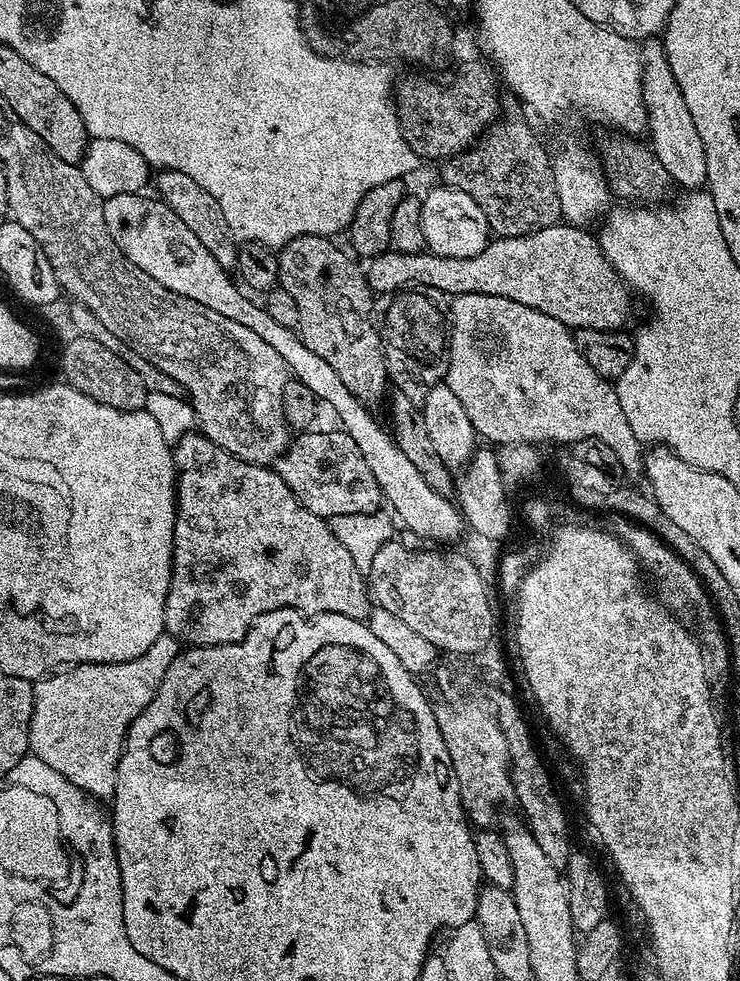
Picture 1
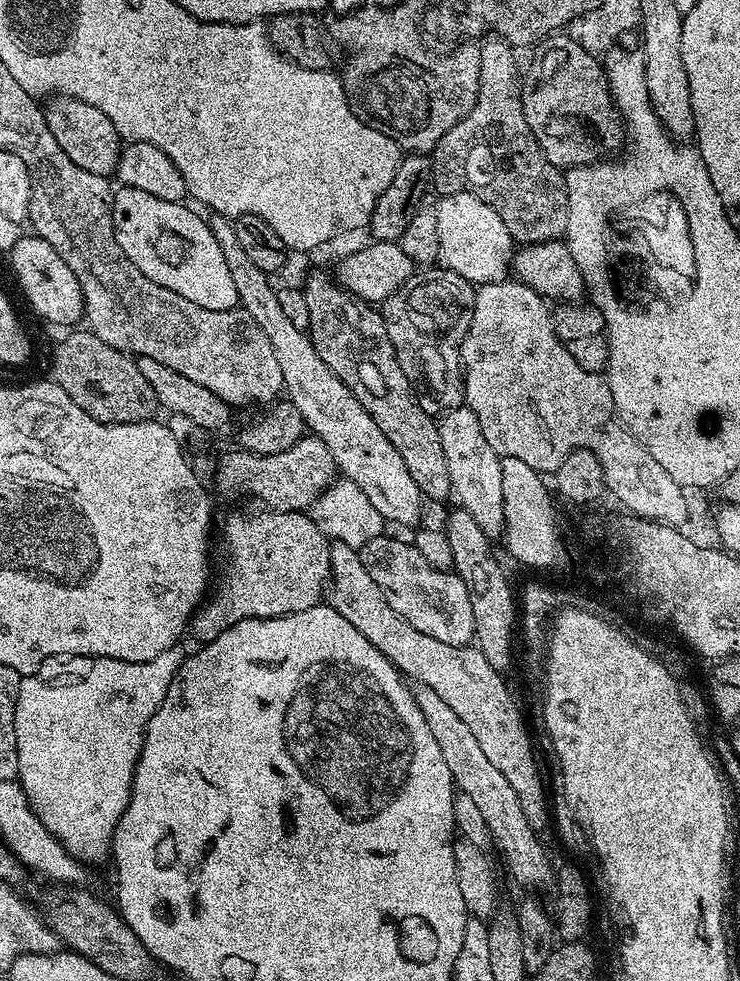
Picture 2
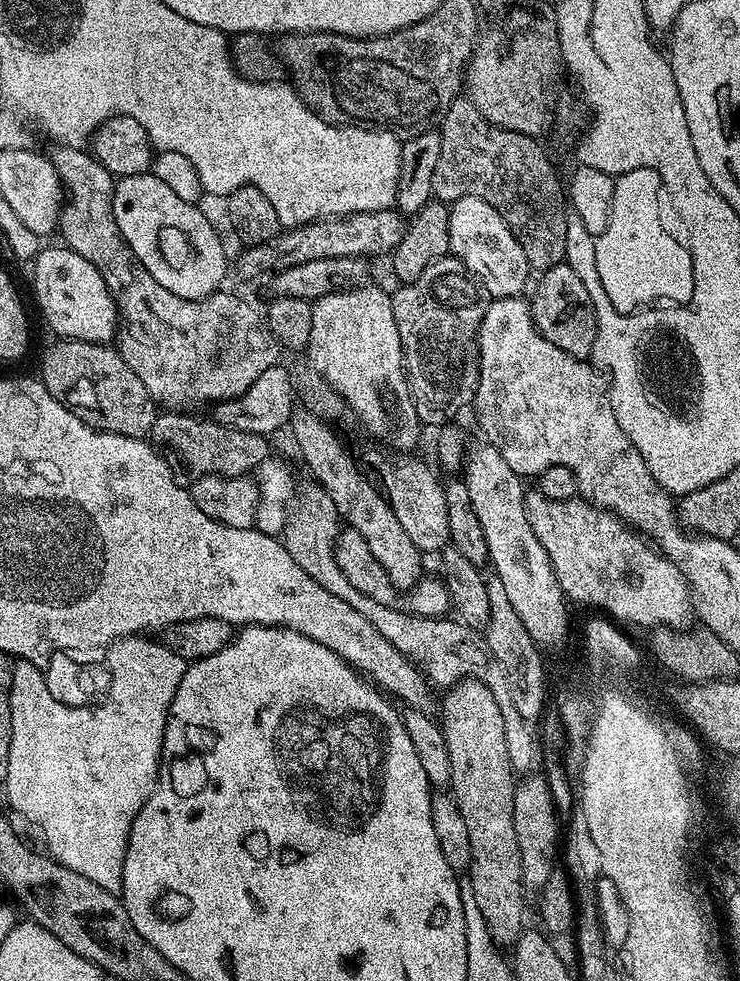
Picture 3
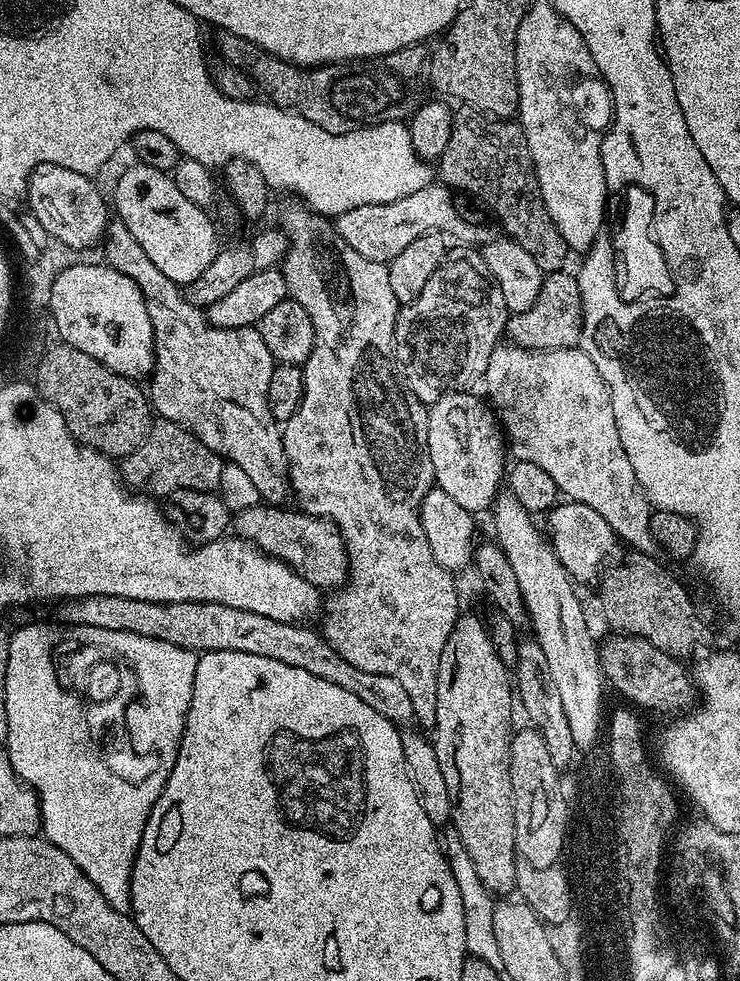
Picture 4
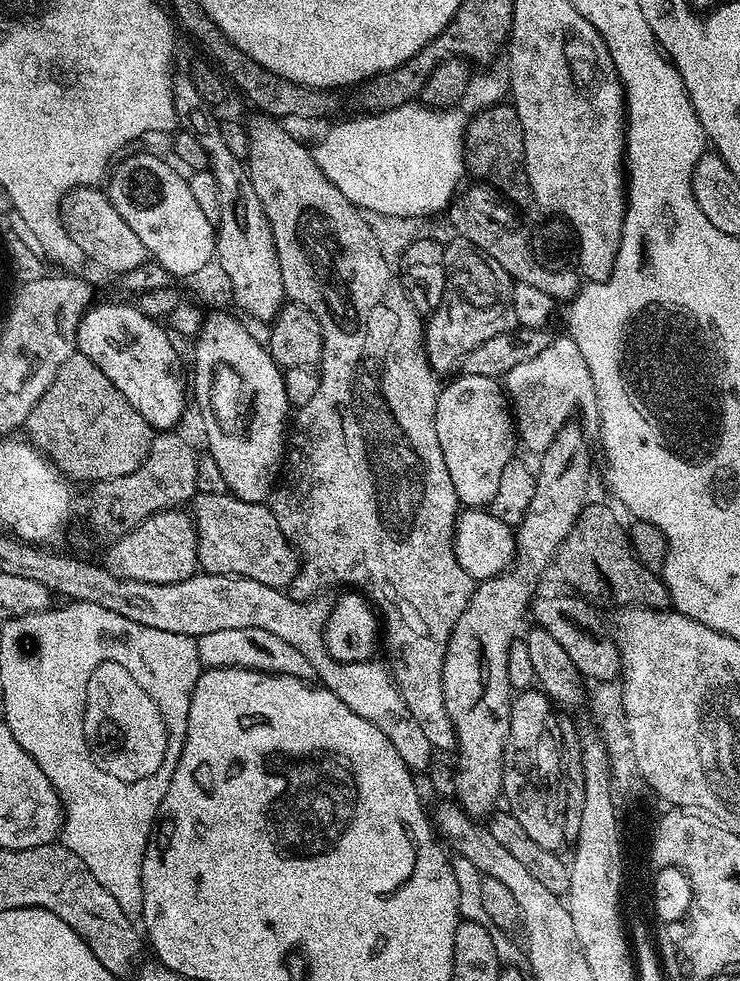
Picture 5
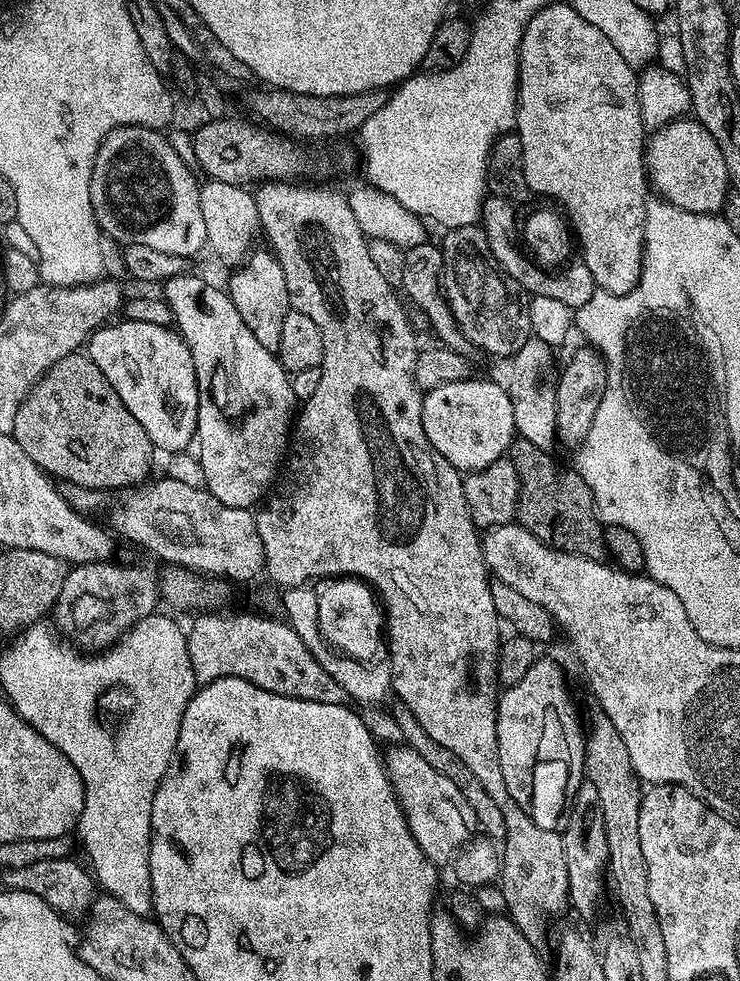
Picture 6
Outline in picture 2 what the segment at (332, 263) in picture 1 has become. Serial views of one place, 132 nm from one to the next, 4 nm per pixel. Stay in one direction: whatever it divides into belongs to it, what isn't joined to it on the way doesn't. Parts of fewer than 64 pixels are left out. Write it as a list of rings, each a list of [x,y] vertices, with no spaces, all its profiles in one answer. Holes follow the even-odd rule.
[[[310,271],[302,287],[306,311],[310,313],[306,331],[314,350],[318,350],[318,358],[322,358],[322,362],[326,362],[332,373],[348,387],[350,394],[362,402],[362,410],[378,422],[378,430],[394,442],[394,450],[402,454],[410,476],[418,482],[420,495],[429,501],[451,497],[450,470],[446,466],[446,454],[442,451],[437,417],[422,410],[416,401],[412,383],[398,362],[390,334],[386,334],[383,315],[373,305],[347,292],[326,272]]]

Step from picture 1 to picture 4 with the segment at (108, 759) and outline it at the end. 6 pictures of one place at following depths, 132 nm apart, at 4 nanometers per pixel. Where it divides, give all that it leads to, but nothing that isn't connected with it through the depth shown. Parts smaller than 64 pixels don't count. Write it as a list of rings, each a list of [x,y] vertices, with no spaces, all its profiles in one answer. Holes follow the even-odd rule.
[[[43,623],[28,624],[25,628],[18,629],[16,633],[13,631],[8,637],[6,722],[8,723],[6,751],[10,758],[10,766],[20,775],[25,784],[30,785],[36,791],[36,797],[40,800],[40,822],[44,839],[50,841],[54,846],[58,846],[58,850],[62,850],[62,854],[70,854],[70,858],[74,858],[78,870],[82,870],[82,874],[86,874],[86,878],[90,878],[90,882],[94,882],[94,886],[98,888],[102,898],[106,898],[106,902],[110,902],[110,906],[114,906],[114,910],[128,912],[132,907],[132,871],[138,854],[138,846],[142,842],[142,834],[146,830],[150,810],[154,806],[154,802],[158,802],[172,772],[144,772],[144,784],[104,784],[104,768],[100,768],[100,764],[96,764],[96,760],[92,760],[92,756],[88,756],[88,736],[84,736],[84,728],[80,728],[80,724],[76,724],[76,704],[72,704],[72,700],[68,700],[68,696],[64,696],[64,692],[60,692],[60,688],[56,688],[56,676],[52,676],[52,664],[48,664],[48,626]],[[93,628],[91,633],[96,636],[96,640],[98,636],[124,636],[128,633],[128,654],[140,672],[140,688],[144,688],[144,704],[132,712],[132,736],[136,736],[136,744],[140,744],[140,748],[144,748],[144,744],[148,744],[148,748],[160,748],[160,752],[168,756],[168,764],[174,764],[178,758],[180,740],[184,737],[184,720],[188,716],[194,694],[197,653],[182,646],[174,646],[174,642],[162,642],[158,638],[146,638],[126,630]]]

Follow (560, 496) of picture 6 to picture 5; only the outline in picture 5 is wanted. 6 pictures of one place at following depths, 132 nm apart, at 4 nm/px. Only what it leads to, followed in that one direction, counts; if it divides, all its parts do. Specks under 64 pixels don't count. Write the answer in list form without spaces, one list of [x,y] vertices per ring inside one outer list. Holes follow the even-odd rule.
[[[589,502],[585,504],[578,522],[566,534],[562,546],[556,551],[555,567],[560,567],[560,572],[573,584],[575,591],[581,597],[589,601],[596,602],[601,596],[604,600],[613,600],[619,606],[639,606],[641,608],[659,608],[661,610],[669,607],[670,601],[668,591],[663,579],[657,573],[651,572],[648,567],[640,561],[634,554],[632,543],[628,537],[628,529],[616,517],[616,512],[612,508],[607,508],[604,504]]]

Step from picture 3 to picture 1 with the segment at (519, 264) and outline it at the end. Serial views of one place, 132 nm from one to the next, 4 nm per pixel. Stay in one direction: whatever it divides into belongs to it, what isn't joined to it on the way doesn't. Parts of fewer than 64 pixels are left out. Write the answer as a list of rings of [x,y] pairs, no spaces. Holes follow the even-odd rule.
[[[439,187],[430,189],[426,194],[423,193],[420,202],[425,249],[450,258],[474,258],[474,254],[482,254],[490,239],[488,219],[482,206],[478,206],[478,202],[474,202],[474,198],[470,198],[470,194],[466,194],[460,188]]]

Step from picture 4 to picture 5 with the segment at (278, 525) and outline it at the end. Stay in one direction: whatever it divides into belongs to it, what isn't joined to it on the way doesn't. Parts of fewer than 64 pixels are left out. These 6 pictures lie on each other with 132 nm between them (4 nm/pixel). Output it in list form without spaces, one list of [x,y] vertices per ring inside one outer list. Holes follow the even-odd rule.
[[[200,492],[190,501],[190,515],[196,521],[196,558],[204,572],[250,578],[281,590],[300,573],[300,554],[282,534],[267,503],[242,501],[224,492]]]

